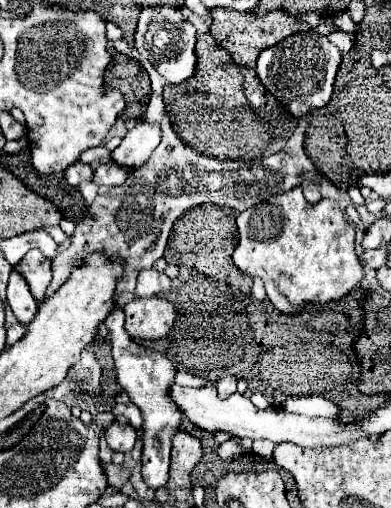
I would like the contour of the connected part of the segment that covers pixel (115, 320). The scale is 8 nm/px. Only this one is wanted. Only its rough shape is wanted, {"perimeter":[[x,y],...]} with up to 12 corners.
{"perimeter":[[106,318],[118,384],[144,416],[142,476],[168,482],[182,414],[168,396],[174,364]]}

